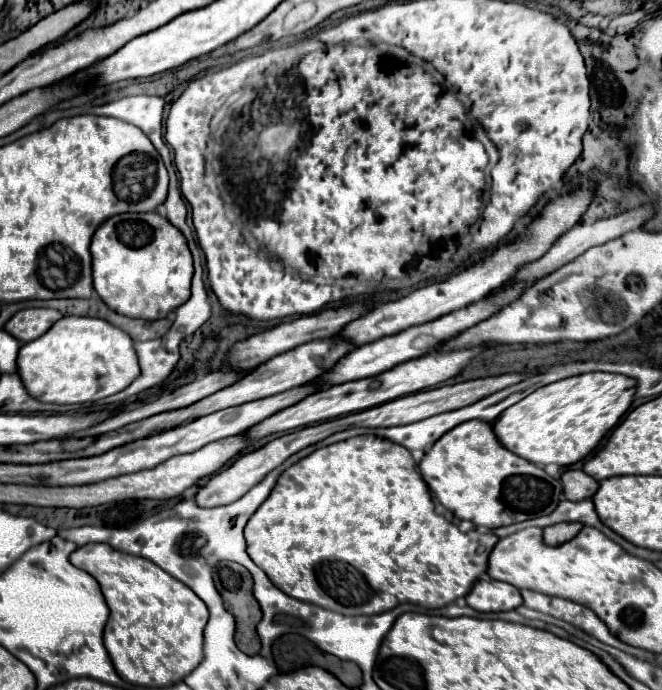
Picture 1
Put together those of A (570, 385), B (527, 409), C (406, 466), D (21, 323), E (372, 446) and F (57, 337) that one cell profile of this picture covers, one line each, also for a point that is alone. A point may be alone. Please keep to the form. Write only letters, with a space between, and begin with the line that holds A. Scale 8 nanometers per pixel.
A B
C E
D
F

